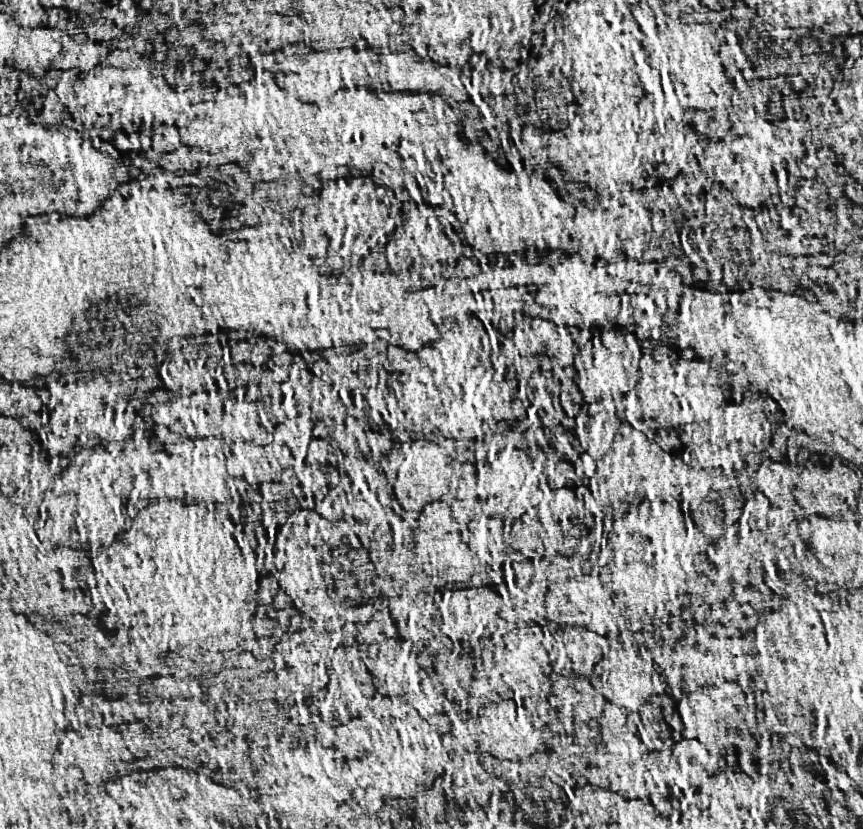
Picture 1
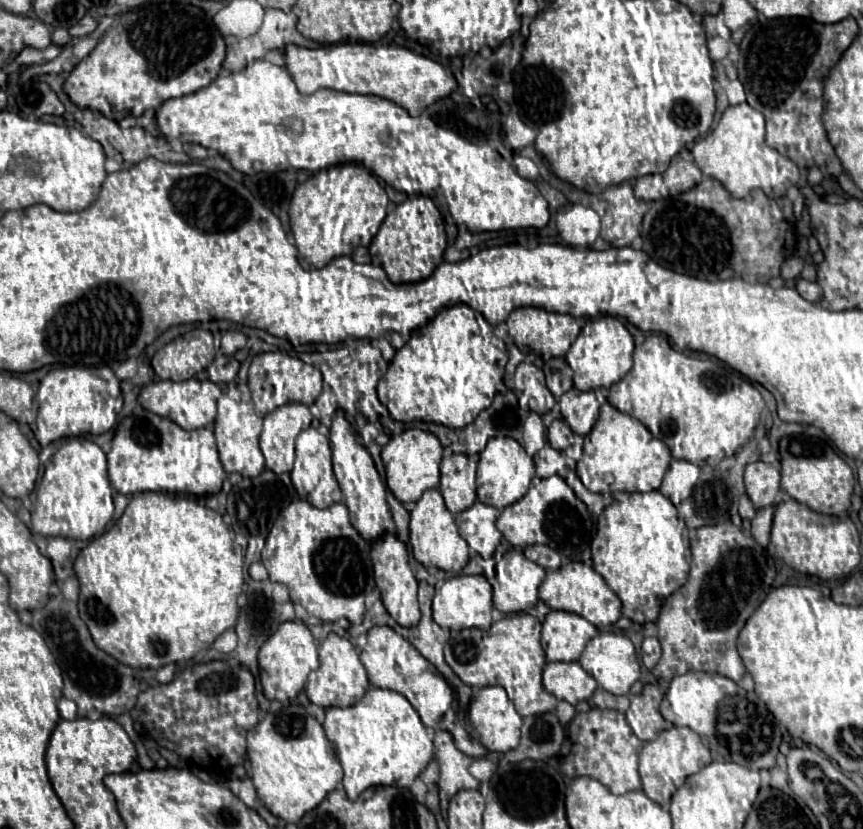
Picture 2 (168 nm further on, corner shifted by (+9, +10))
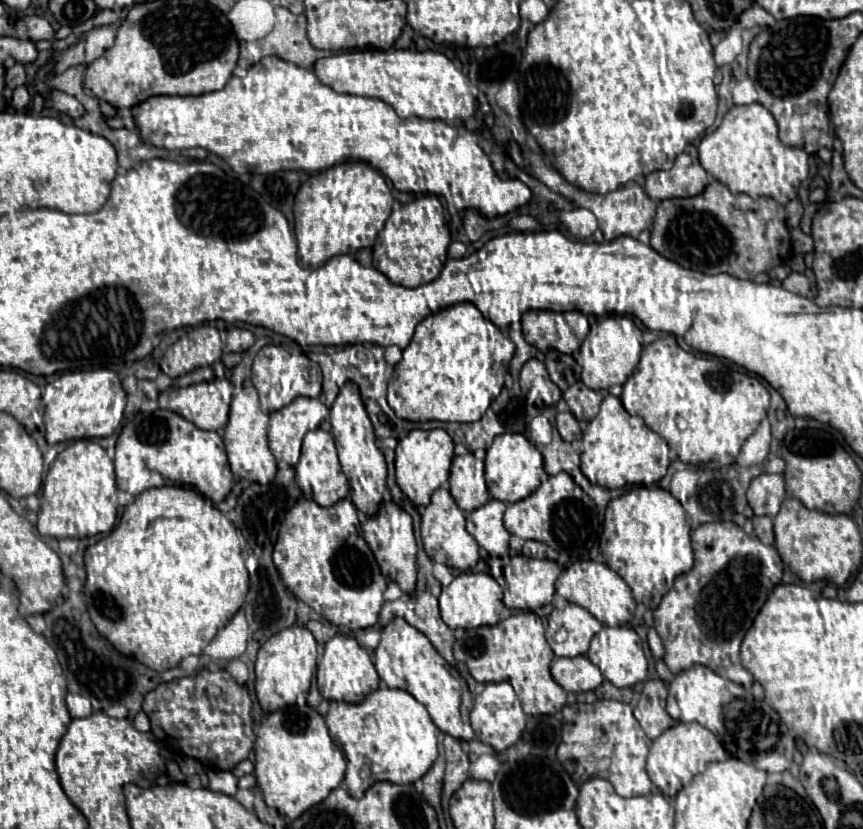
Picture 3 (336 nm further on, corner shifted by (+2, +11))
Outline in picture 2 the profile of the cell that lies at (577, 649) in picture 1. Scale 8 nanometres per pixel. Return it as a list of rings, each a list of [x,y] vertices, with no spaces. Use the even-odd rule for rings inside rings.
[[[549,611],[543,621],[541,645],[547,661],[577,661],[597,629],[577,613]]]

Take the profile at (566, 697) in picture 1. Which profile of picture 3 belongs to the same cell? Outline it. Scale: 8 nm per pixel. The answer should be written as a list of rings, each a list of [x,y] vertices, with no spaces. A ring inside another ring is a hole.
[[[586,656],[554,658],[550,672],[552,672],[552,678],[566,692],[574,692],[574,694],[596,690],[604,680],[602,672]]]

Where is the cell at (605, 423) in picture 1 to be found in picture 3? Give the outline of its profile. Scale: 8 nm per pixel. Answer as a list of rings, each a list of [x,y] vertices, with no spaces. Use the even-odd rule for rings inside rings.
[[[576,382],[574,386],[570,386],[564,392],[564,400],[578,422],[590,422],[592,418],[596,418],[600,404],[606,396],[608,396],[606,390],[604,392],[602,390],[590,390],[582,382]]]

